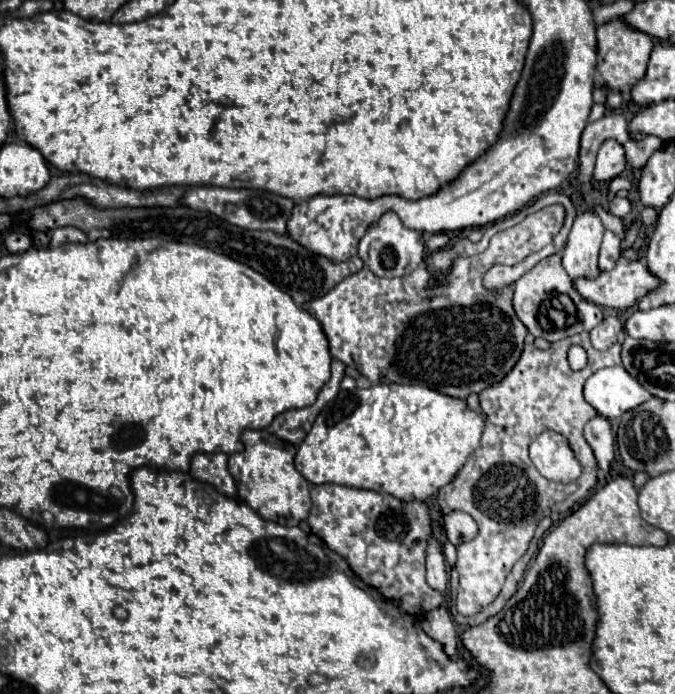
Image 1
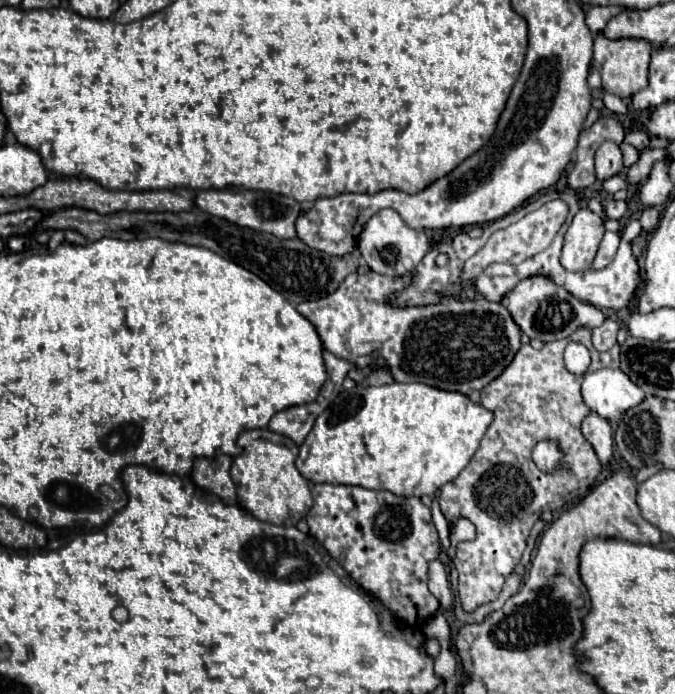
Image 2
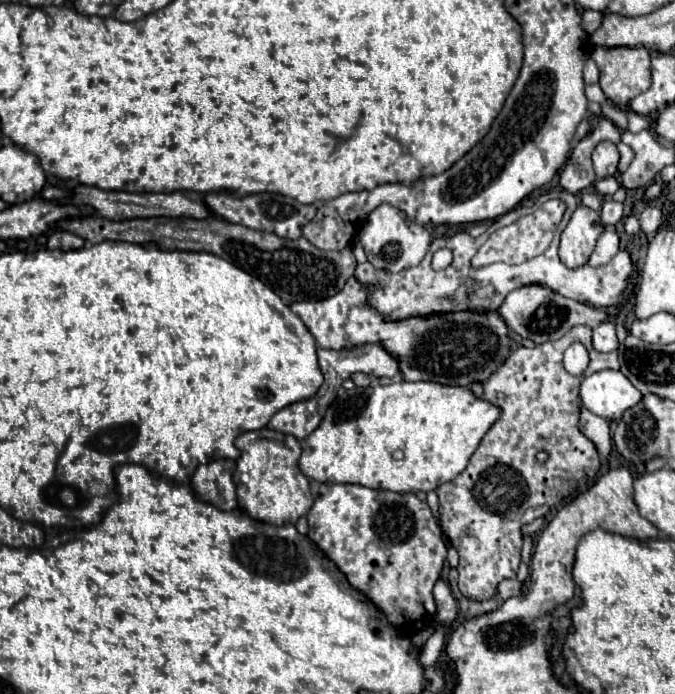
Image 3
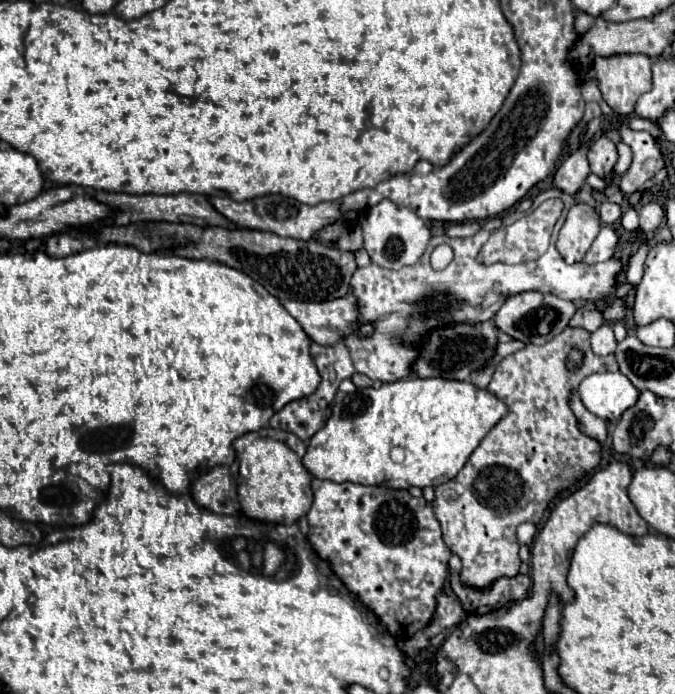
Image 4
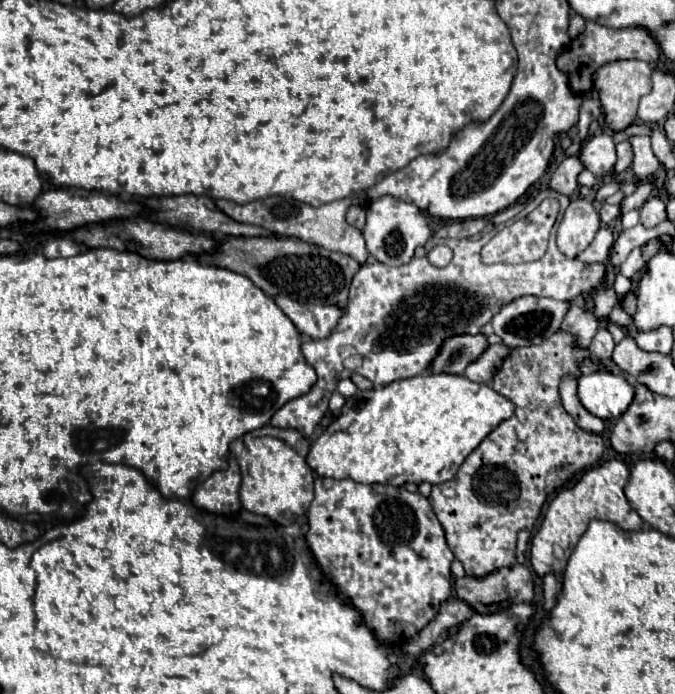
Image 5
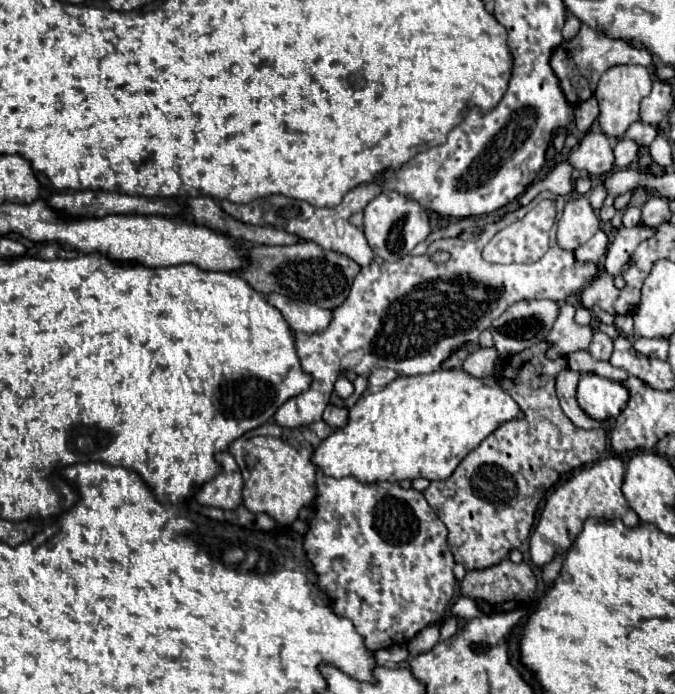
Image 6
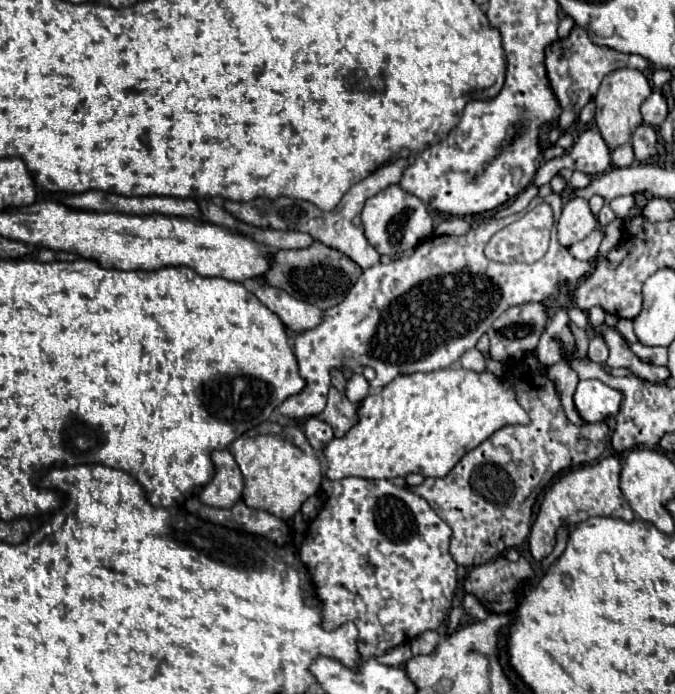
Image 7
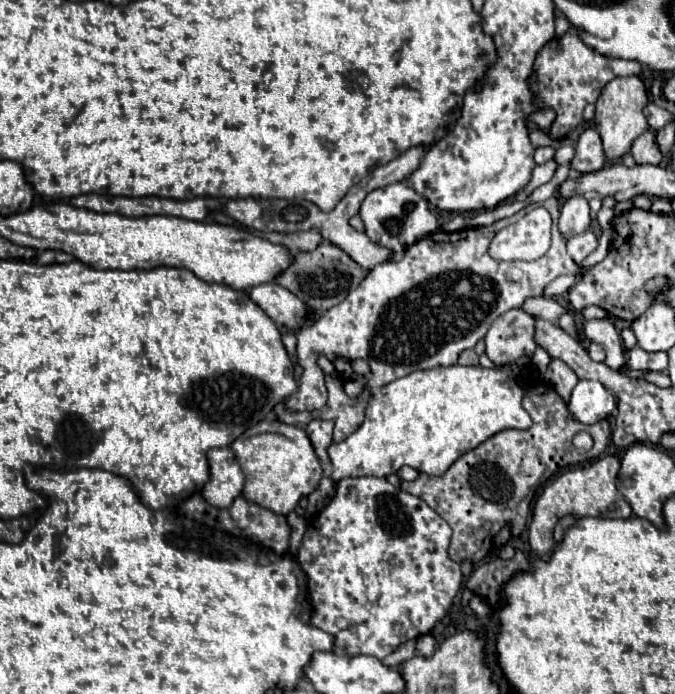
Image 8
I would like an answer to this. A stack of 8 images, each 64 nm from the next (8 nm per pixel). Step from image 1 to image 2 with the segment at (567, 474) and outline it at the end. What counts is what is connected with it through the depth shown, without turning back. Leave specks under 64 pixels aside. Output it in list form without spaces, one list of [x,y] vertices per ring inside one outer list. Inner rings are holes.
[[[546,440],[546,442],[538,442],[532,450],[532,460],[534,464],[542,470],[542,472],[552,472],[554,466],[558,464],[558,460],[562,458],[562,452],[556,448],[554,442]]]

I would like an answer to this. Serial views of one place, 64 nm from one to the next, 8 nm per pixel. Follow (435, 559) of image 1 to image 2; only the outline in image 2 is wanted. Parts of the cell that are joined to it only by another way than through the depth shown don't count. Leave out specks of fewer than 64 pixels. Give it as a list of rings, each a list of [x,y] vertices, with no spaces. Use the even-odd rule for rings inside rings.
[[[440,560],[430,562],[430,592],[438,598],[440,608],[448,612],[452,608],[452,592],[450,592],[450,582],[444,572],[444,566]]]

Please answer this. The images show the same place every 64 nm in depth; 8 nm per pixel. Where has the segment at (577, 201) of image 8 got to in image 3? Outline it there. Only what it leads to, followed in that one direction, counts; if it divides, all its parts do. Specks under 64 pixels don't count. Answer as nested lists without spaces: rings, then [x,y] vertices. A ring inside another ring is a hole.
[[[578,204],[578,208],[574,210],[568,226],[562,230],[560,246],[558,246],[560,260],[568,268],[578,268],[588,262],[596,246],[596,240],[604,230],[598,218],[600,214],[584,204]]]

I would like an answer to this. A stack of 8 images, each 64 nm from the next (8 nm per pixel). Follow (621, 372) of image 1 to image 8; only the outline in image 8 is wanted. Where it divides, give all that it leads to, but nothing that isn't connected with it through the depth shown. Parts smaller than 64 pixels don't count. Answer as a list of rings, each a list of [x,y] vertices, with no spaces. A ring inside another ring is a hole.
[[[578,380],[568,400],[568,412],[582,424],[596,424],[614,410],[616,396],[596,380]]]

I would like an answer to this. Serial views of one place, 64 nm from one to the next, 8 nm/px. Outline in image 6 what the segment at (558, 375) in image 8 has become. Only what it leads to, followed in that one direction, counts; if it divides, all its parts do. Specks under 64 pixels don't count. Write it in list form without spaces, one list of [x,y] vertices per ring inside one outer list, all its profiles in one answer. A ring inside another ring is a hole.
[[[568,368],[560,372],[560,376],[556,376],[556,394],[560,398],[560,406],[564,414],[572,420],[572,424],[576,424],[578,428],[598,428],[600,422],[588,418],[576,402],[578,380],[580,380],[580,372],[574,372]]]

